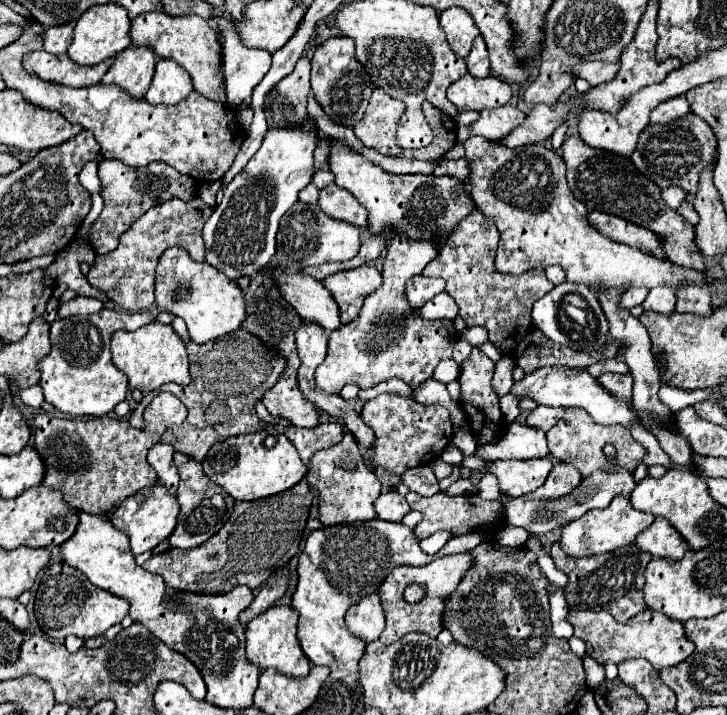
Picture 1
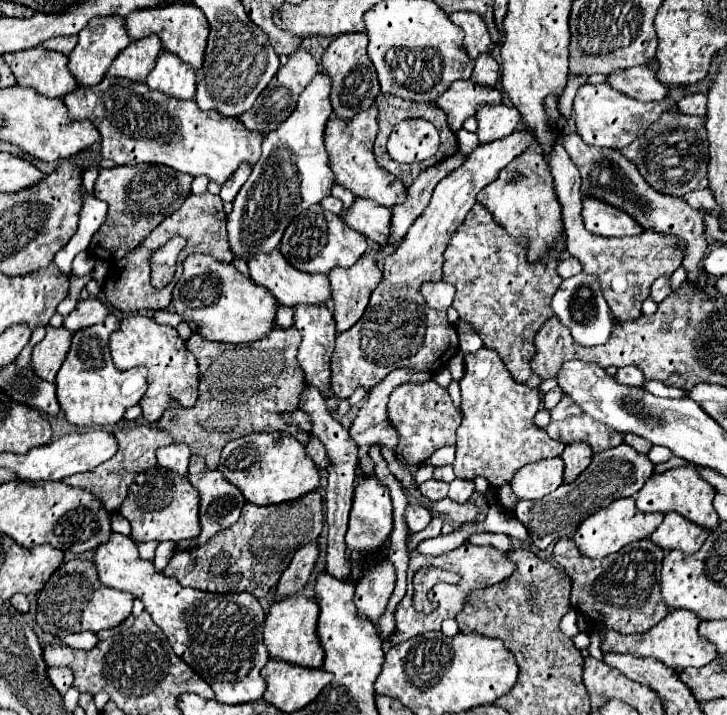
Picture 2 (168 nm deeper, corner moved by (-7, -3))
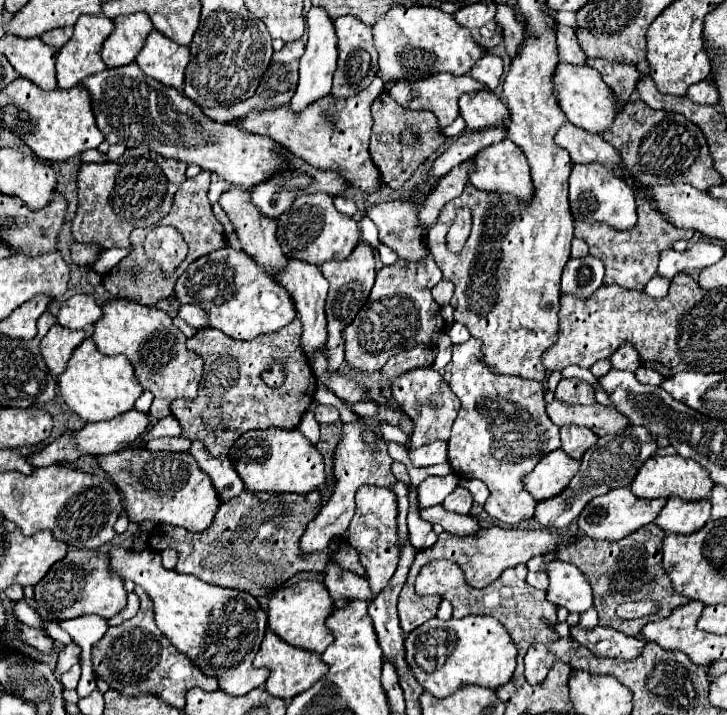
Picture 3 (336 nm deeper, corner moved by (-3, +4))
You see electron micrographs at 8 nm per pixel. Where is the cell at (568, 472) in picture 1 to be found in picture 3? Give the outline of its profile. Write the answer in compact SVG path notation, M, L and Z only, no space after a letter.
M562 426L560 436L562 436L562 450L568 456L578 458L578 460L598 440L598 436L594 432L590 432L588 428L584 428L584 426Z

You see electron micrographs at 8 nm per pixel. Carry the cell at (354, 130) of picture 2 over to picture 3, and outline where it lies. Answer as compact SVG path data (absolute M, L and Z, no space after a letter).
M374 78L372 84L344 100L338 100L334 96L324 96L324 100L312 102L302 112L294 112L290 104L278 106L274 110L266 112L252 112L244 118L234 120L238 128L244 128L252 134L264 134L274 138L278 144L282 144L286 150L302 158L304 162L340 172L342 176L348 176L352 180L352 188L362 192L376 192L380 190L380 174L376 172L376 166L372 164L368 142L370 142L370 128L372 128L372 116L370 106L376 100L378 94L382 94L384 82L382 78Z

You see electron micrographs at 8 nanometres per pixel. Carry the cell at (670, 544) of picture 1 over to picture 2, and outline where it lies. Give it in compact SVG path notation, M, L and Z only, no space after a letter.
M666 513L662 525L650 535L650 539L664 551L678 549L684 555L692 555L702 547L708 535L710 535L708 529L688 523L688 519L684 519L682 515Z

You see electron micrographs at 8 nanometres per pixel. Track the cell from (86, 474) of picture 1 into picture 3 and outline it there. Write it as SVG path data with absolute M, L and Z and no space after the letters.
M168 416L168 418L156 422L150 428L150 432L142 438L142 446L146 446L146 442L152 440L152 438L160 438L160 436L180 436L180 432L182 432L182 428L180 428L178 420L174 416Z

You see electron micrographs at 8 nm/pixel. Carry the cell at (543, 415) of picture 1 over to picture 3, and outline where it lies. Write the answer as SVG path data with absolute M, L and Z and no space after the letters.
M562 378L554 396L566 404L594 404L594 388L578 378Z

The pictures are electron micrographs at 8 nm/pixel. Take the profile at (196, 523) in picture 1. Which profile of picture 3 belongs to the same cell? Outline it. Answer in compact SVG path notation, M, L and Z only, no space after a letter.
M198 440L192 442L190 452L192 452L192 456L196 456L200 468L204 468L204 472L210 474L212 484L220 492L222 502L232 500L234 496L238 496L244 490L244 484L242 484L242 480L240 480L240 476L228 456L218 456L218 458L212 456L208 452L208 448L204 444L200 444Z

